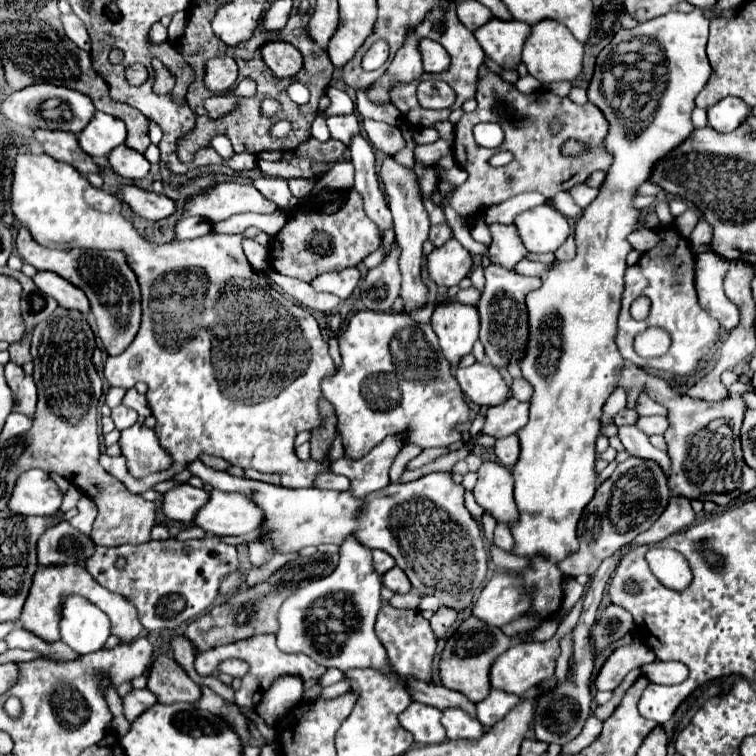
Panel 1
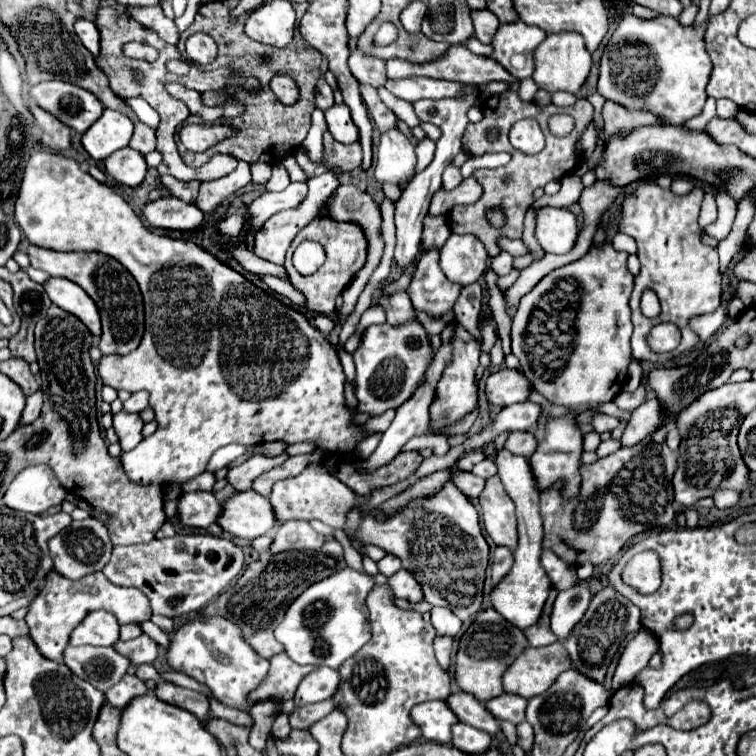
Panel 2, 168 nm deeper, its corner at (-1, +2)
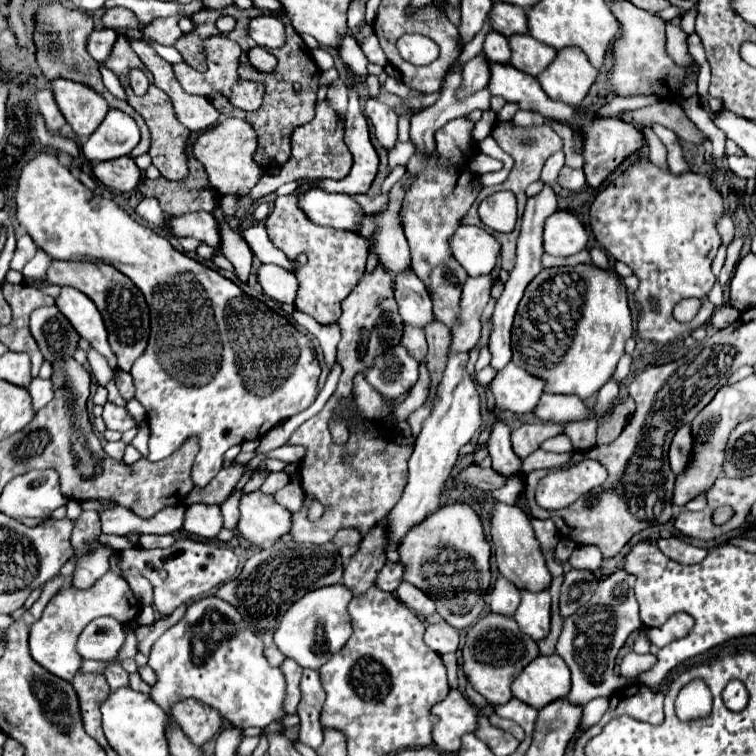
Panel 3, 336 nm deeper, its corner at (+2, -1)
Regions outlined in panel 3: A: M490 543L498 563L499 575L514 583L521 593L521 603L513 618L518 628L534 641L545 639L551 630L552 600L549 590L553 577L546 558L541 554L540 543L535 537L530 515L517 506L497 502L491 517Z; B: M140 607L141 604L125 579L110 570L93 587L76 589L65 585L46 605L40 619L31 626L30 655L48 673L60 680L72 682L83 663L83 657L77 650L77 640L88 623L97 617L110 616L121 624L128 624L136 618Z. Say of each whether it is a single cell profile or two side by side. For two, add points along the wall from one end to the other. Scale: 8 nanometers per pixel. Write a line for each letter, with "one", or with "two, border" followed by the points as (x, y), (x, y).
A: two, border (520, 590), (524, 589), (532, 592), (548, 591)
B: one

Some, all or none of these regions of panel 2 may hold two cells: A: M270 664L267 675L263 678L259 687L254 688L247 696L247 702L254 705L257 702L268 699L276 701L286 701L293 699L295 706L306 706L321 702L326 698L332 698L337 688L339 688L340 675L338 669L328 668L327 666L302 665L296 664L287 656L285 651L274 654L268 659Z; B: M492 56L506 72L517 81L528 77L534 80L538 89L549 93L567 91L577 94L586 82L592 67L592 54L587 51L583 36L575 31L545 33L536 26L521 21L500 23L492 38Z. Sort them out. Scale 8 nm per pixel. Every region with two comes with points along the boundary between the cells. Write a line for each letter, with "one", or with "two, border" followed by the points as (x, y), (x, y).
A: two, border (318, 666), (305, 675), (298, 683), (293, 698)
B: two, border (546, 33), (545, 38), (533, 51), (533, 71), (530, 76)

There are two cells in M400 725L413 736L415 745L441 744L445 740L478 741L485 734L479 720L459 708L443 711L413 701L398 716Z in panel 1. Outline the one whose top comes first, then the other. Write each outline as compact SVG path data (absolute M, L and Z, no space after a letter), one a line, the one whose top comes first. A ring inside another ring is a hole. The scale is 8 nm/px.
M413 701L398 719L400 725L412 734L415 745L434 745L447 740L442 715L443 711L438 708Z
M459 708L443 710L441 722L447 740L451 741L478 741L486 731L479 720Z

